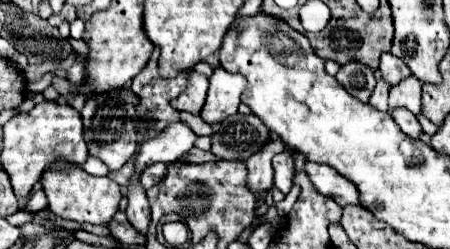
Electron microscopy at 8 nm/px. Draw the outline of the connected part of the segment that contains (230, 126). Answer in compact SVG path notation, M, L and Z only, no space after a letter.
M233 114L225 118L217 132L211 134L211 154L221 160L241 160L245 162L253 152L257 152L271 132L253 114Z

